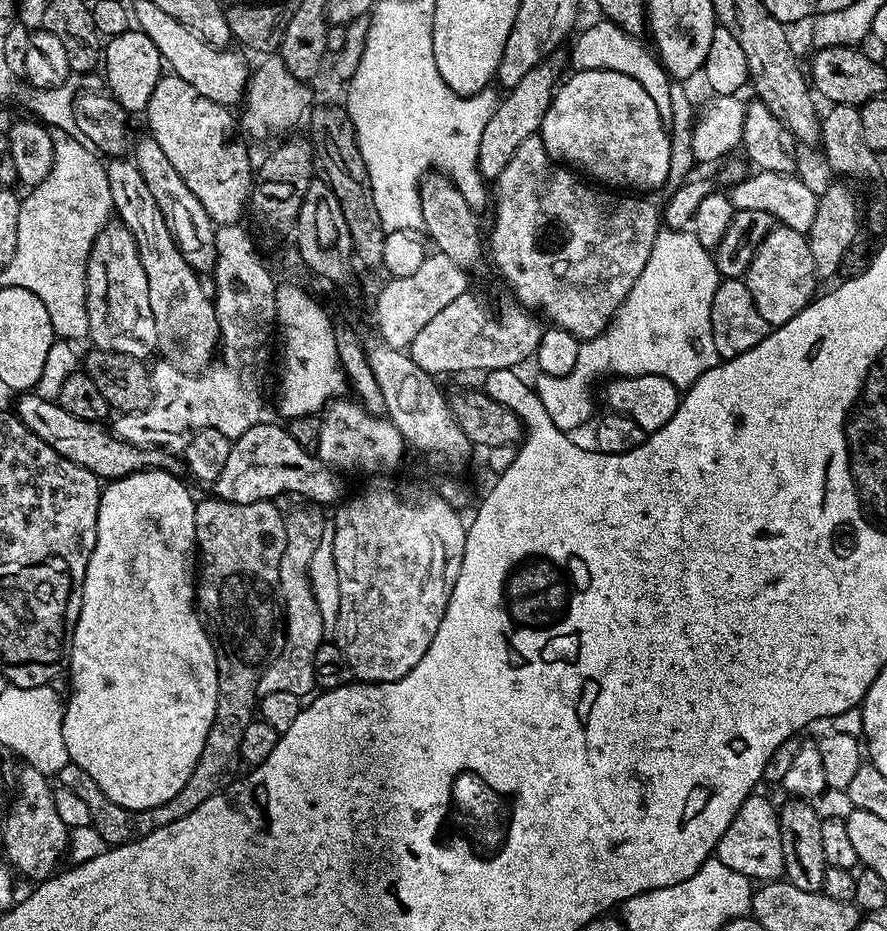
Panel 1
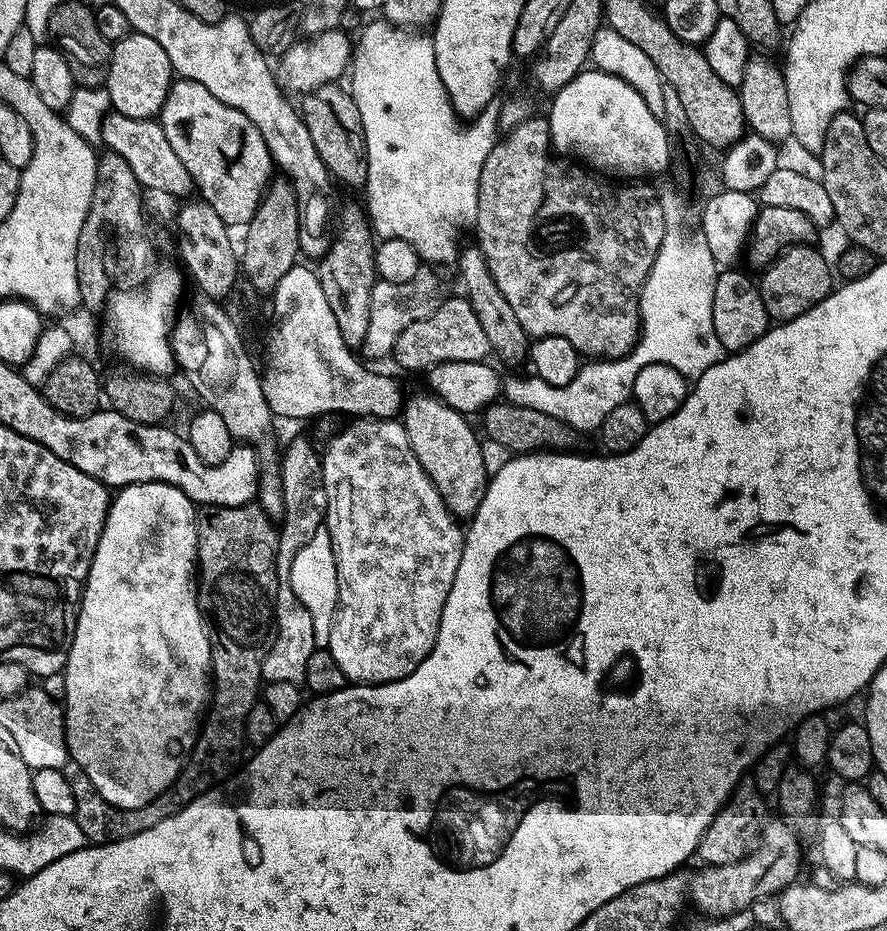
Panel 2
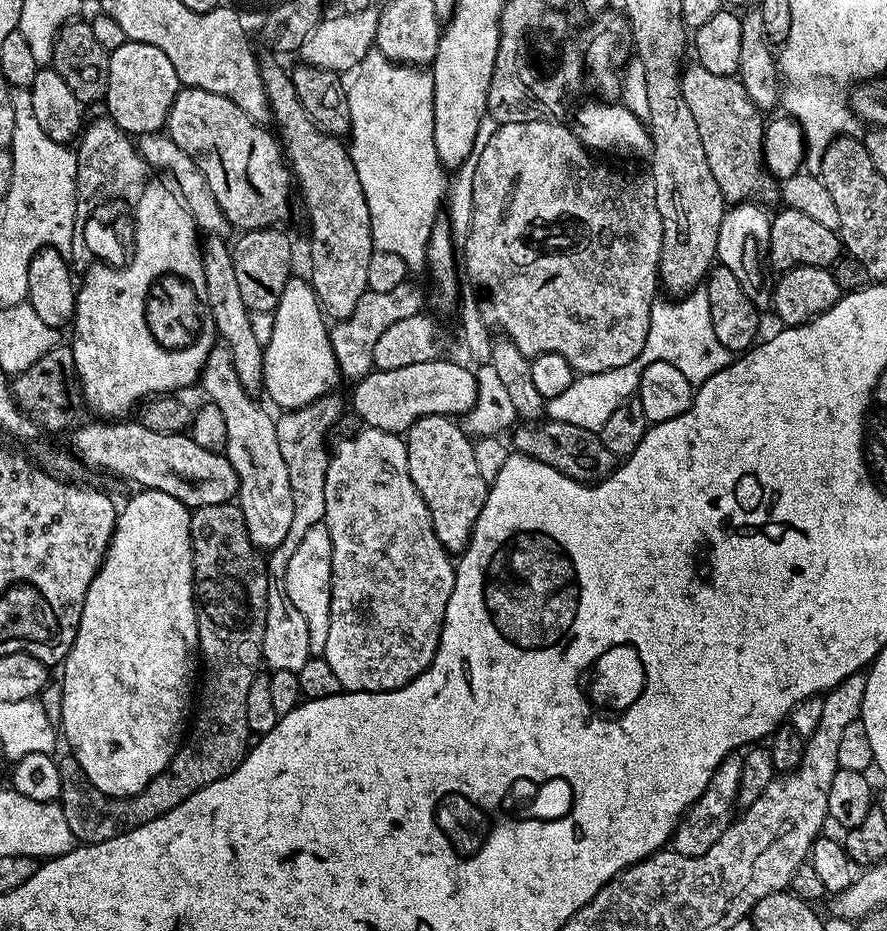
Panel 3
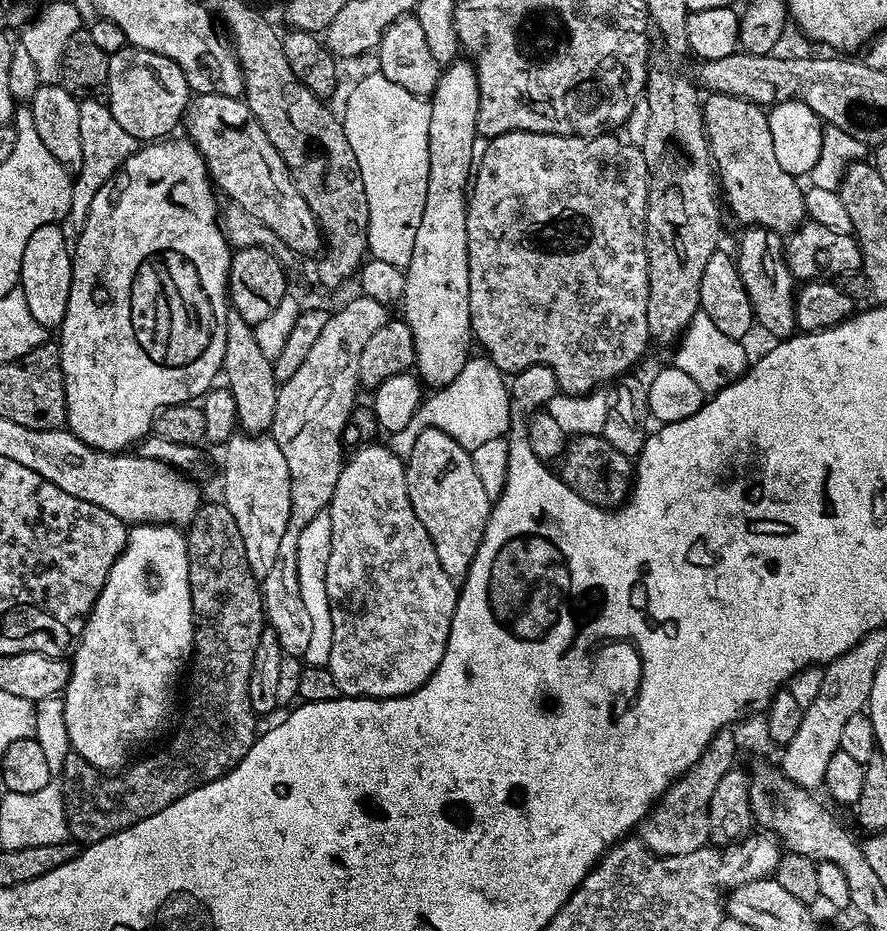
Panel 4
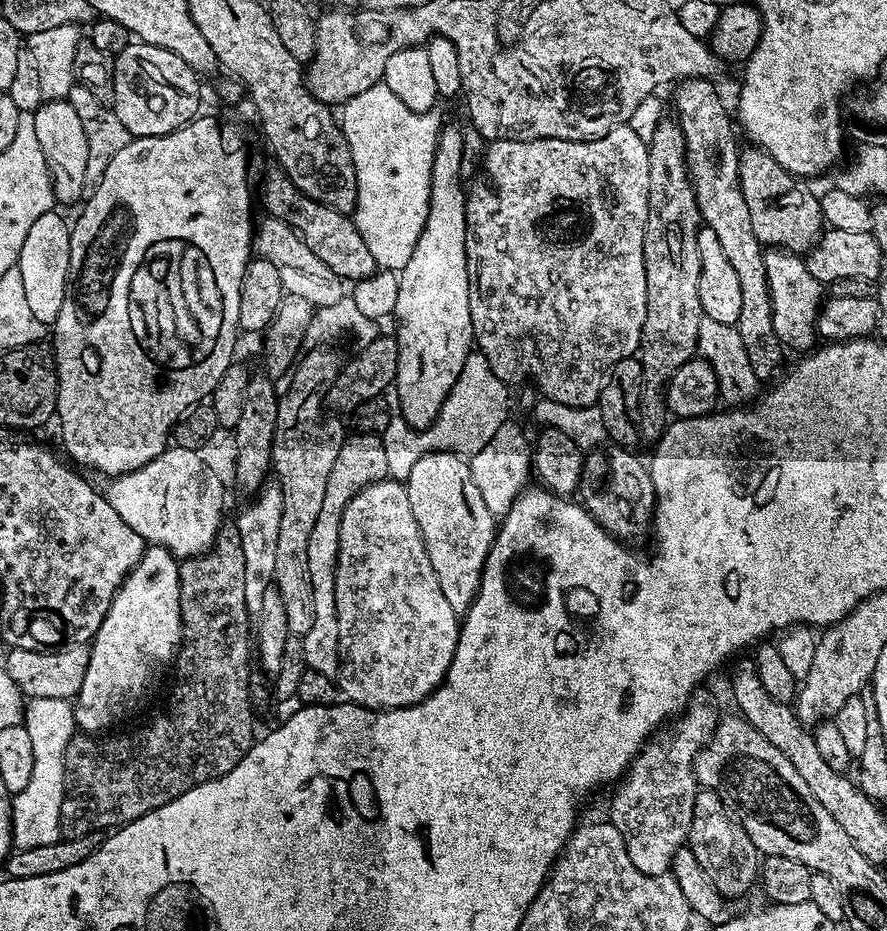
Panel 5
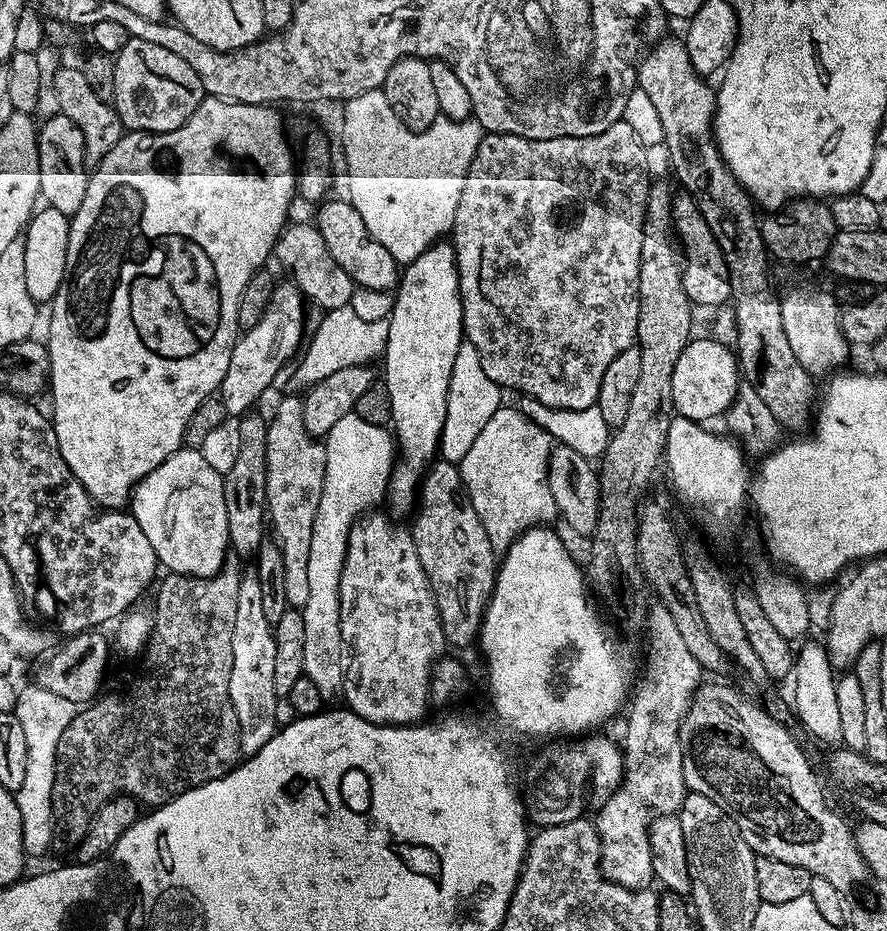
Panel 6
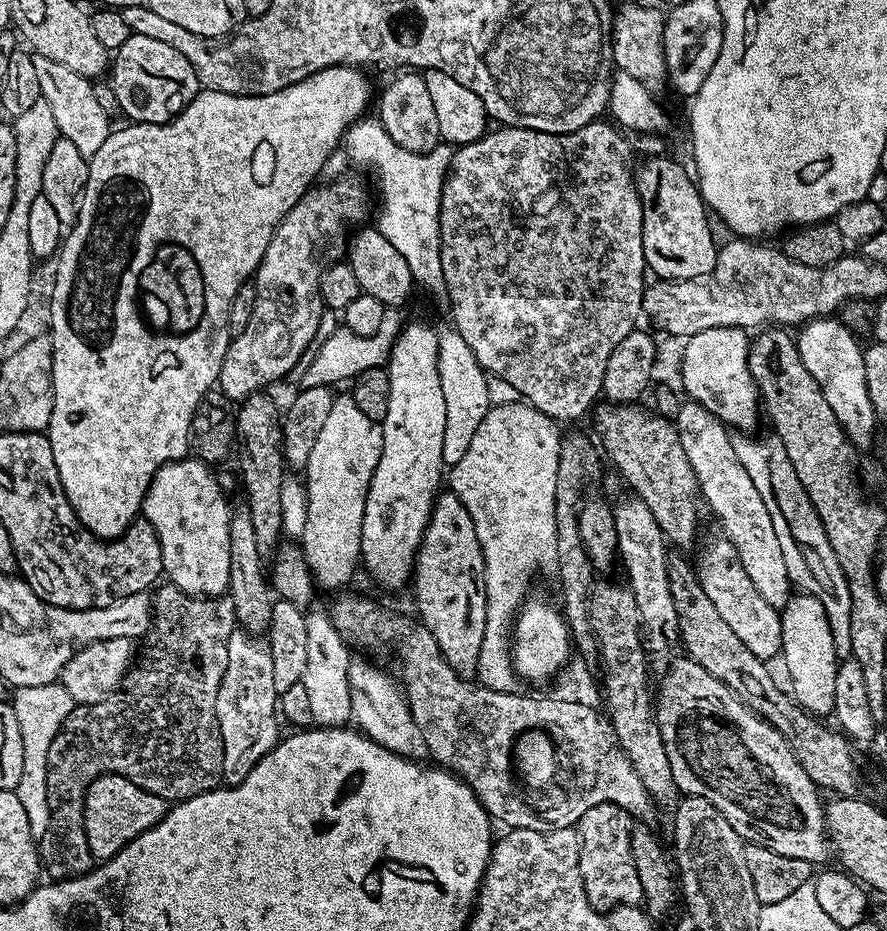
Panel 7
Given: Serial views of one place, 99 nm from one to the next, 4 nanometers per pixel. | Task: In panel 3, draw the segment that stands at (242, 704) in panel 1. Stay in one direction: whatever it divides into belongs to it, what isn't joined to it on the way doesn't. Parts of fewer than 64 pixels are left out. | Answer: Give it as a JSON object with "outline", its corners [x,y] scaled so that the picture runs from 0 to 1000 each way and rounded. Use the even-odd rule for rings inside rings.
{"outline":[[[258,539],[220,547],[216,550],[214,569],[216,570],[216,626],[221,641],[221,676],[225,686],[223,705],[228,710],[229,726],[231,722],[230,749],[227,752],[224,749],[223,764],[214,782],[214,794],[204,798],[194,820],[189,822],[189,828],[178,831],[178,836],[174,836],[169,844],[165,844],[165,849],[160,849],[154,855],[139,857],[115,853],[115,849],[110,849],[99,839],[85,812],[73,810],[72,813],[67,813],[68,858],[65,863],[74,874],[74,883],[79,883],[79,892],[90,907],[120,904],[145,889],[174,883],[174,879],[183,879],[183,874],[210,861],[210,857],[228,849],[228,844],[237,844],[237,840],[246,840],[255,836],[255,831],[263,829],[280,811],[282,787],[277,780],[277,745],[282,741],[282,733],[291,724],[292,718],[289,716],[294,716],[295,713],[295,681],[300,677],[300,647],[302,646],[302,607],[299,598],[291,595],[290,589],[282,582],[282,574],[277,569],[277,556],[273,556],[269,540]]]}

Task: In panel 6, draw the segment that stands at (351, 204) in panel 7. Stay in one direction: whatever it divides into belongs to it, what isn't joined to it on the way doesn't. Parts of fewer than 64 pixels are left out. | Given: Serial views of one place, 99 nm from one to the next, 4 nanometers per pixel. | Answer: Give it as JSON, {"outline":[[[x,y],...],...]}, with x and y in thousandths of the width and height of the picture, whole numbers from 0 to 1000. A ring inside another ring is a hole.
{"outline":[[[312,304],[291,350],[278,353],[267,364],[259,380],[259,393],[255,393],[255,406],[250,406],[246,418],[246,427],[258,448],[269,449],[276,446],[283,439],[280,437],[310,410],[320,390],[339,377],[340,366],[344,364],[343,330],[345,323],[333,305]]]}

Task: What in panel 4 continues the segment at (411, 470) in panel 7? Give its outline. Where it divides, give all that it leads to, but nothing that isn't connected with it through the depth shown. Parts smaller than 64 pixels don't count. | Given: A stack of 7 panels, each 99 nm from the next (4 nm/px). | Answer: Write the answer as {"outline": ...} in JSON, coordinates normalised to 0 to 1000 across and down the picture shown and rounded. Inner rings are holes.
{"outline":[[[515,62],[497,76],[492,96],[485,102],[480,221],[476,221],[476,238],[467,256],[467,273],[458,289],[453,343],[462,350],[462,359],[467,359],[468,403],[479,414],[488,412],[486,416],[492,419],[499,417],[502,412],[512,410],[512,406],[516,406],[521,393],[525,393],[528,383],[534,374],[532,338],[530,337],[530,286],[528,285],[525,230],[528,229],[530,194],[534,189],[534,173],[539,168],[537,128],[539,127],[540,104],[537,72],[523,62]]]}

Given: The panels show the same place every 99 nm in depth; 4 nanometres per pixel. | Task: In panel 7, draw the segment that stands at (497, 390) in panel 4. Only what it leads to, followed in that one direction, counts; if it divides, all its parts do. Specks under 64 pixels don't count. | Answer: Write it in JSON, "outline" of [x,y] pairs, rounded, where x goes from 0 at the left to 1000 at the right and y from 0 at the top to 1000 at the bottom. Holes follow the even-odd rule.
{"outline":[[[512,350],[496,352],[494,363],[494,406],[498,410],[498,423],[503,427],[503,466],[498,469],[498,492],[502,499],[515,498],[525,488],[530,474],[534,470],[534,462],[539,462],[543,449],[548,449],[551,440],[548,410],[551,401],[534,385],[534,376],[525,372],[521,359]]]}

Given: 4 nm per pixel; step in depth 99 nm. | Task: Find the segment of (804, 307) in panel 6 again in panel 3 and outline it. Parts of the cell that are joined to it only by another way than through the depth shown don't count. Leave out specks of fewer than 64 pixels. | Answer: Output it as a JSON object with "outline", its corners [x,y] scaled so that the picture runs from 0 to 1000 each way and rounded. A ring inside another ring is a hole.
{"outline":[[[856,218],[826,219],[817,227],[813,242],[809,243],[806,278],[809,280],[811,287],[823,290],[823,294],[828,294],[828,299],[832,299],[837,311],[841,311],[841,316],[853,332],[861,333],[868,327],[868,309],[867,306],[861,306],[864,279],[859,274],[859,269],[865,267],[868,260],[870,232],[861,229],[852,219]]]}

